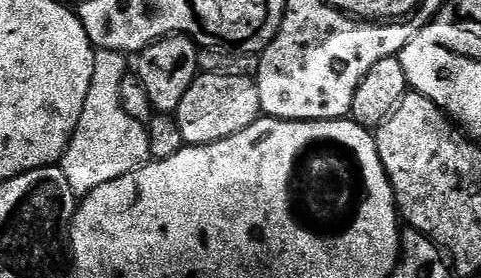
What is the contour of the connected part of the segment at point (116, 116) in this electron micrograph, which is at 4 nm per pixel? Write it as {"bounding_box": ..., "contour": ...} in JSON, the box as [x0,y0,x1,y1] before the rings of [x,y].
{"bounding_box":[60,49,151,199],"contour":[[[107,49],[97,50],[94,54],[92,87],[88,87],[88,99],[84,99],[84,111],[80,115],[70,146],[60,162],[64,175],[68,175],[68,184],[72,186],[74,196],[79,199],[96,191],[96,187],[104,187],[104,183],[112,183],[120,179],[120,175],[128,175],[132,171],[141,169],[151,160],[147,126],[143,122],[141,125],[132,114],[126,113],[125,107],[122,106],[122,84],[126,81],[126,61],[128,61],[127,54]]]}

